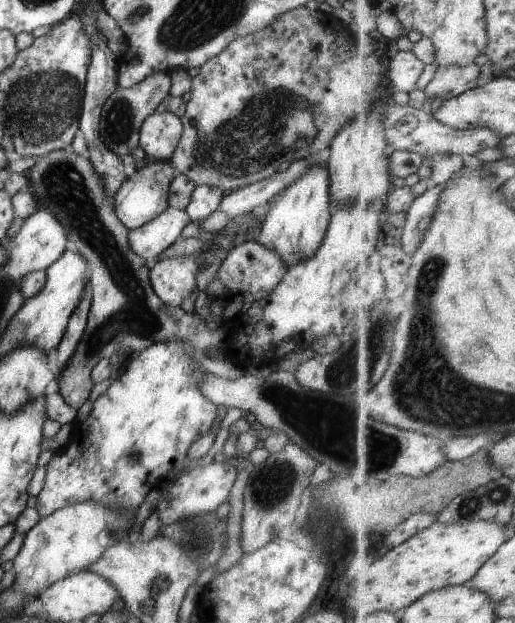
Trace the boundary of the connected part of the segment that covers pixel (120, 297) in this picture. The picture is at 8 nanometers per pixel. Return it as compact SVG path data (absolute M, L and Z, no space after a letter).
M71 149L52 151L26 172L30 190L37 198L37 208L50 209L53 215L65 226L69 242L67 249L81 254L89 262L89 286L92 289L91 307L87 327L76 346L71 359L65 364L63 371L55 375L59 392L64 402L77 410L88 400L90 391L95 382L92 380L92 369L104 357L110 357L114 352L130 347L133 351L142 352L154 343L163 343L175 339L178 342L185 341L194 346L194 350L200 354L207 348L222 344L225 340L225 330L210 331L201 322L200 316L194 313L185 313L182 306L168 306L154 292L149 277L149 268L146 261L139 257L129 245L128 233L120 219L116 216L113 207L113 197L105 193L103 180L92 168L92 163L84 157L76 154Z

